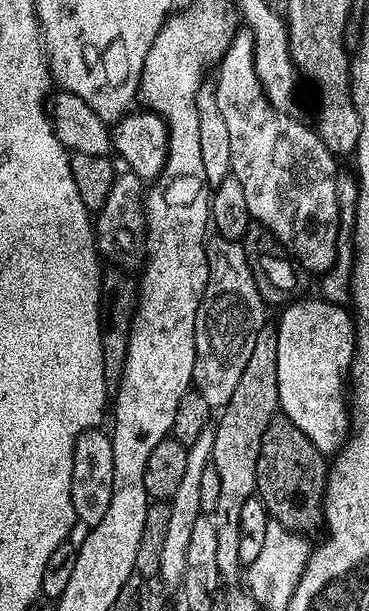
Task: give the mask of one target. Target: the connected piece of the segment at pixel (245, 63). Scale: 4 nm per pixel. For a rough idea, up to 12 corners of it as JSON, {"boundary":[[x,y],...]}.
{"boundary":[[238,31],[214,88],[252,221],[337,261],[337,158],[269,99]]}

